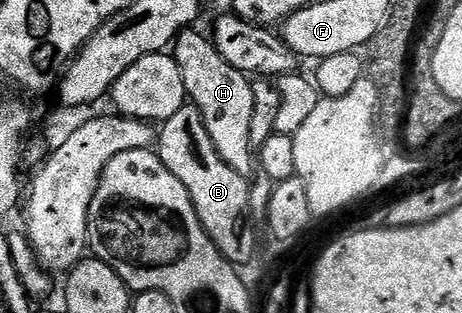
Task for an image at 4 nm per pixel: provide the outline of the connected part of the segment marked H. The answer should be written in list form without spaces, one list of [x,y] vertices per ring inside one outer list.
[[[197,30],[178,34],[171,45],[171,54],[183,74],[183,86],[188,103],[199,110],[203,126],[223,162],[235,174],[249,178],[255,172],[255,150],[251,146],[251,120],[255,113],[253,84],[246,73],[235,70],[231,62],[219,54],[208,35],[200,36]]]

